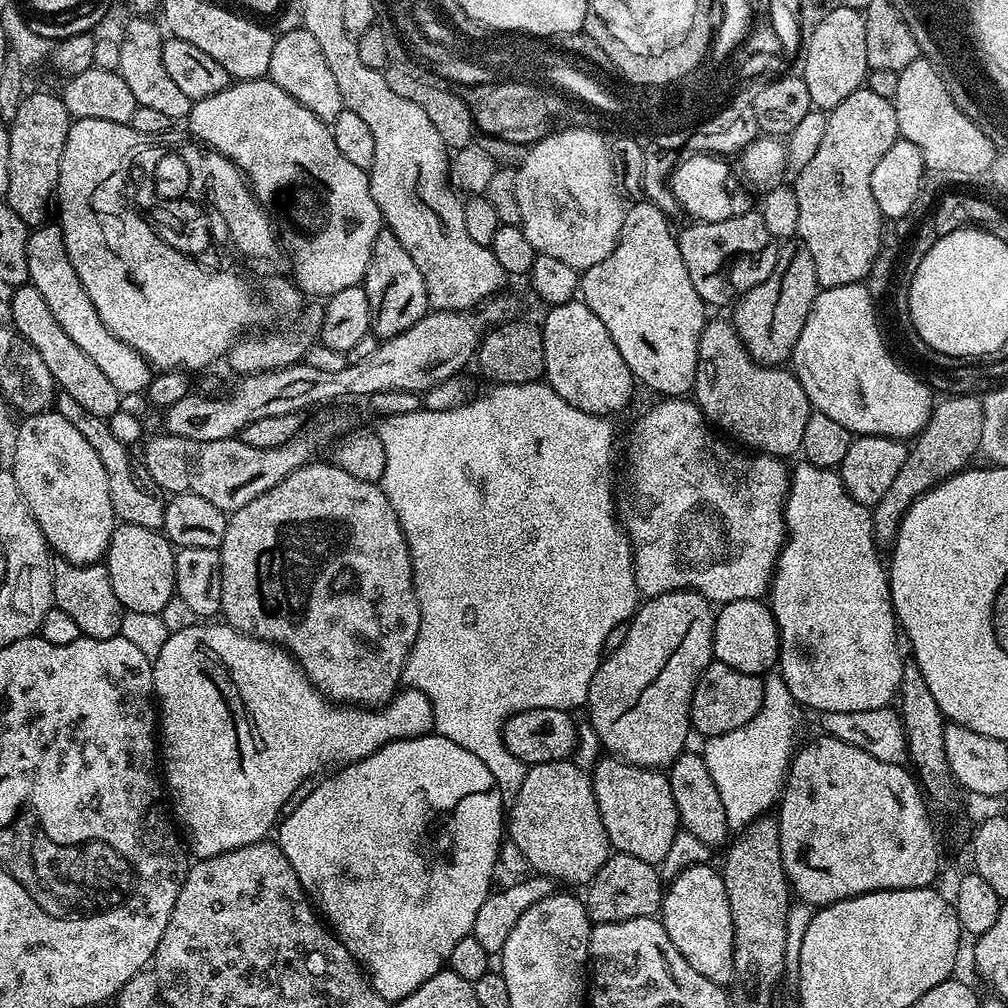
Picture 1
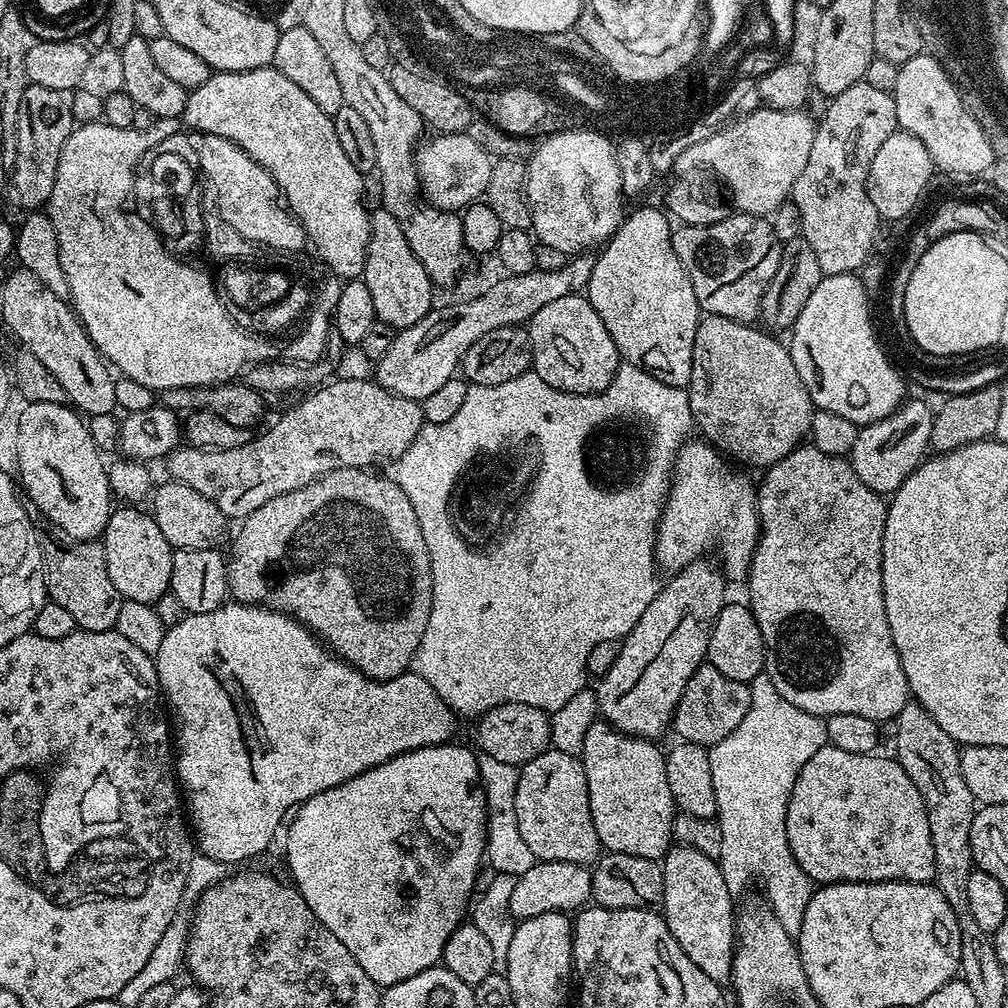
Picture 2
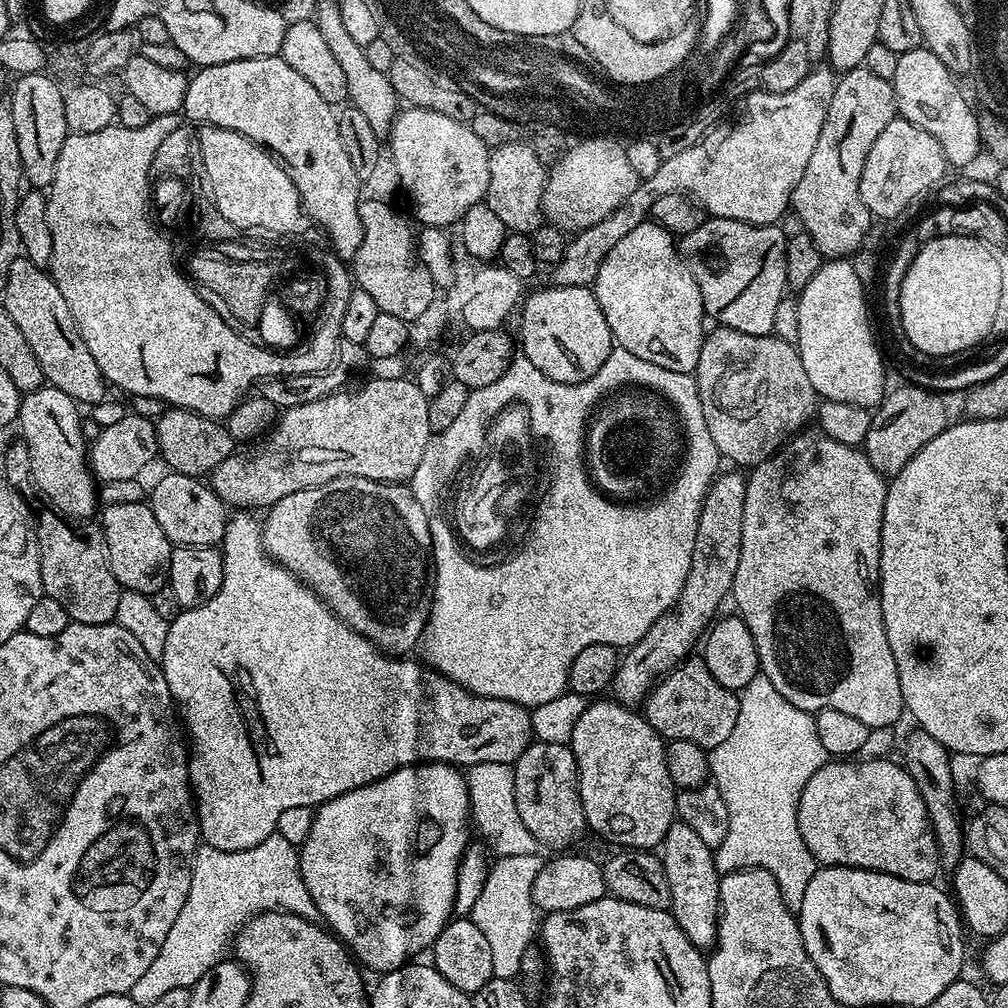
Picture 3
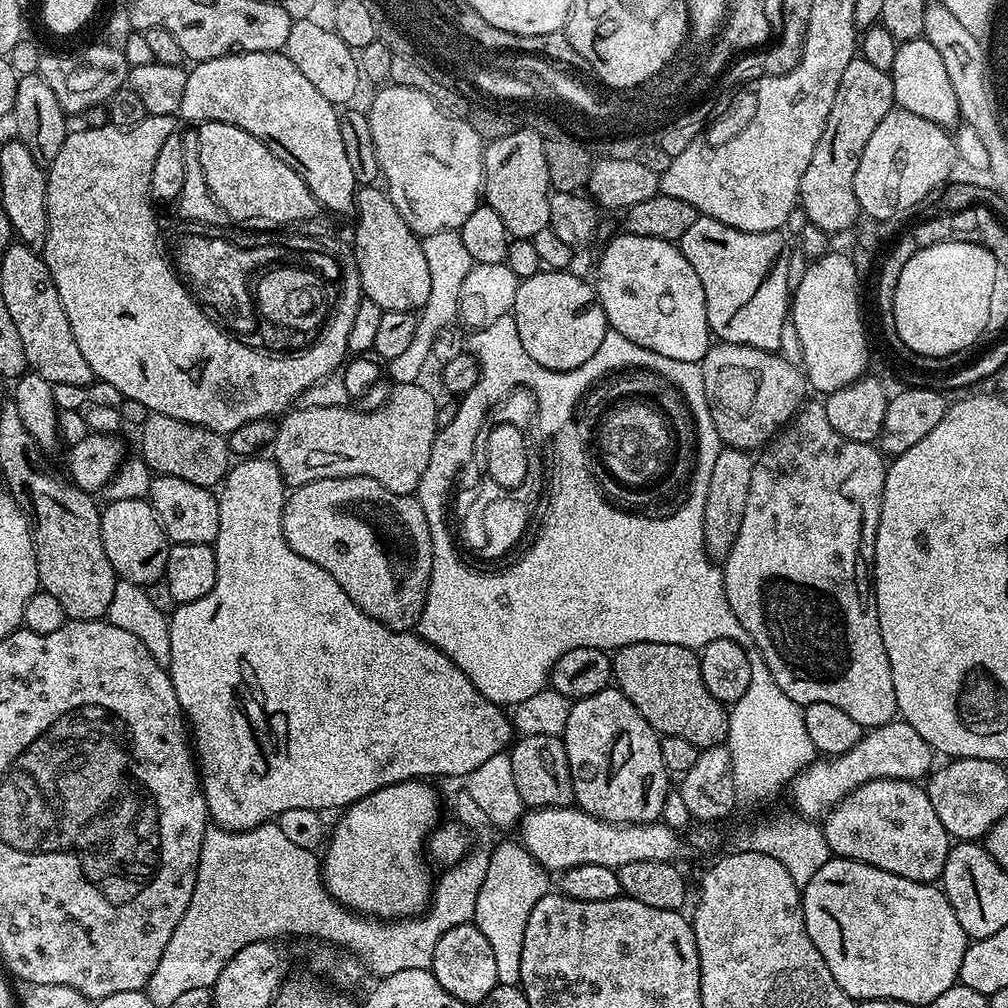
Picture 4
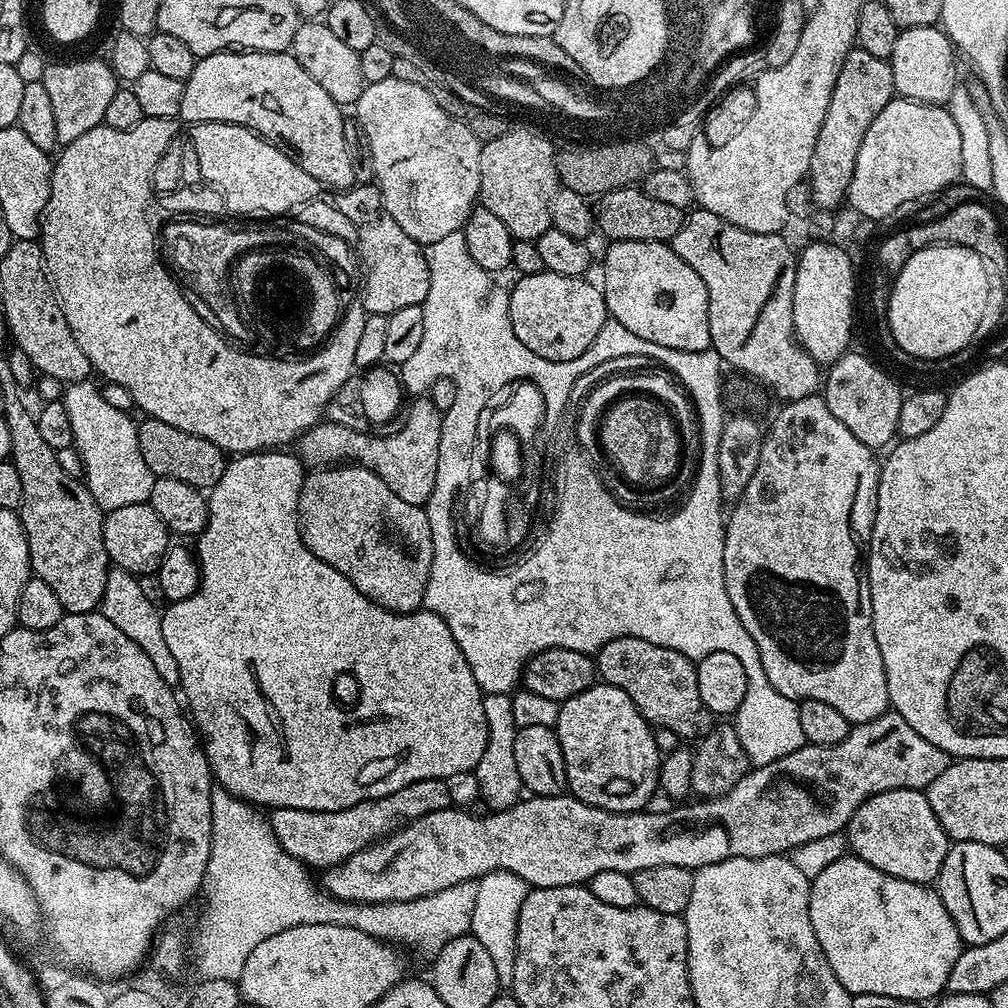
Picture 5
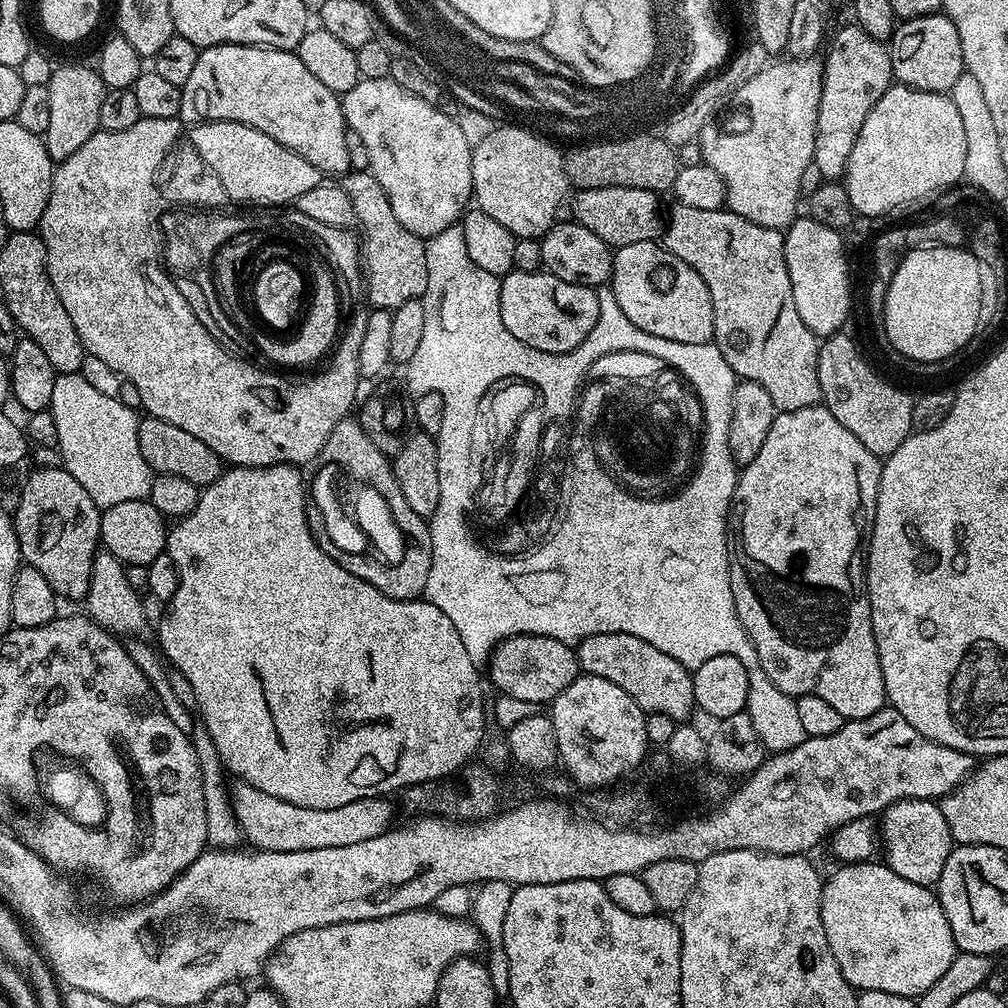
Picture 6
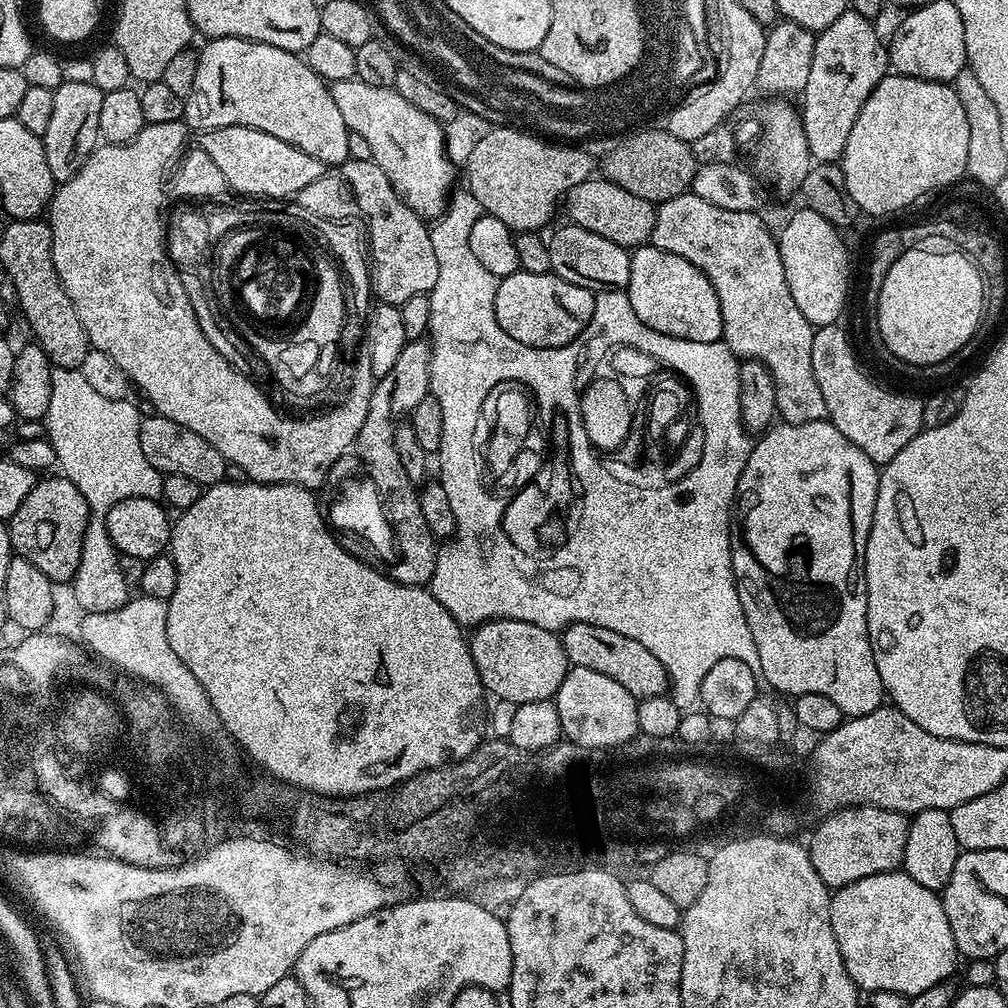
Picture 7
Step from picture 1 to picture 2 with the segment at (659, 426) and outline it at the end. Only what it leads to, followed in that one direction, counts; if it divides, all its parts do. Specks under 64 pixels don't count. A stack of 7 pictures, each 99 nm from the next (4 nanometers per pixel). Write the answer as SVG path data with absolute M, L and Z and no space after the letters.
M696 439L685 443L676 457L664 513L656 527L656 563L668 574L675 574L712 554L708 552L717 552L719 567L729 581L747 581L760 542L757 485L738 469L731 468L732 464L712 444Z

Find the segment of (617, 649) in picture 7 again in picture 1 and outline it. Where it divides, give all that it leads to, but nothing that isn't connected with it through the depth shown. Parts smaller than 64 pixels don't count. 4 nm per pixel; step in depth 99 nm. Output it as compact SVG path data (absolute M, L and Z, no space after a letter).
M713 659L694 686L690 706L691 727L695 731L697 728L704 738L738 730L738 726L746 726L746 722L758 714L763 697L764 681L761 677L742 674L742 670L734 670L734 666L726 666L720 660Z

